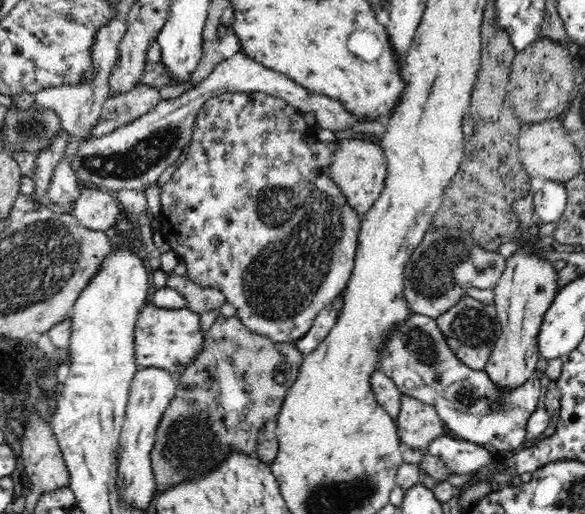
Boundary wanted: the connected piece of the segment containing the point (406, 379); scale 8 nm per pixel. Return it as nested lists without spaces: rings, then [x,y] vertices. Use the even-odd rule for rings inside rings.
[[[411,312],[401,324],[385,334],[379,353],[379,370],[385,373],[399,389],[401,396],[407,395],[435,407],[447,433],[470,443],[489,446],[492,451],[513,450],[526,440],[526,426],[529,417],[536,411],[541,398],[541,383],[537,376],[523,382],[517,388],[501,389],[490,379],[485,370],[473,370],[463,364],[448,345],[436,319]]]

